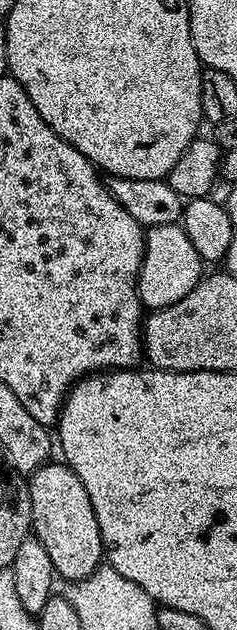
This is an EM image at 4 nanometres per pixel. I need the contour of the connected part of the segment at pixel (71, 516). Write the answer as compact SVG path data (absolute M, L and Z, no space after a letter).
M49 462L35 468L27 477L28 493L30 494L30 510L32 511L32 532L37 540L46 546L46 554L50 554L50 562L54 566L57 577L64 582L84 580L94 570L101 567L105 559L102 534L98 530L98 518L94 518L94 506L90 506L90 494L86 494L86 486L74 474L74 470L63 462Z

